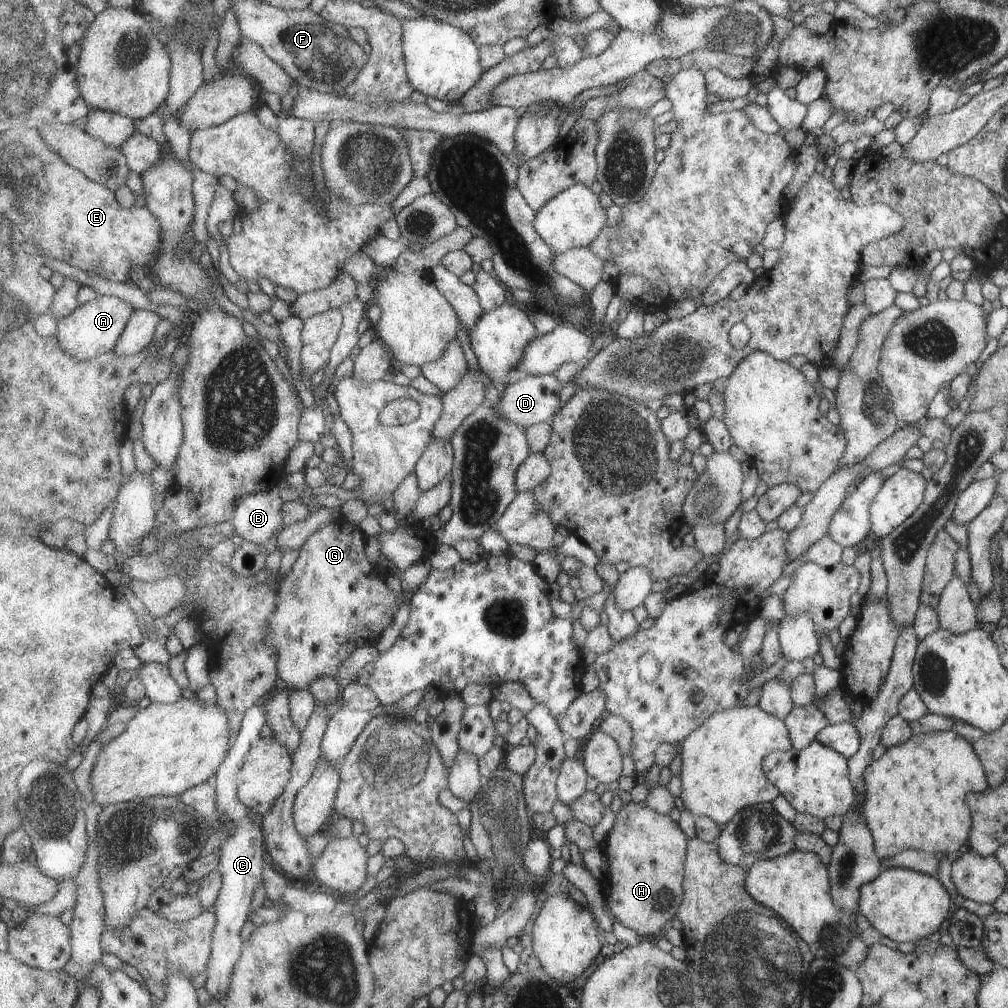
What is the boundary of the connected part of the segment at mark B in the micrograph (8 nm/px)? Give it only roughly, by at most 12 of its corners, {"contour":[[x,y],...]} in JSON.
{"contour":[[244,494],[233,526],[244,540],[265,544],[284,528],[283,498]]}

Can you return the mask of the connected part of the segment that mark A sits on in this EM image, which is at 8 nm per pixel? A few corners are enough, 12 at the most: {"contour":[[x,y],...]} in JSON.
{"contour":[[115,295],[59,319],[57,338],[81,360],[112,353],[137,310]]}

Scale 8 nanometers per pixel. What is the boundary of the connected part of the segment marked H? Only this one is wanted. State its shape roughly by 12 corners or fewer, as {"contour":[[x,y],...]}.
{"contour":[[627,803],[603,844],[607,905],[641,938],[683,904],[688,837]]}

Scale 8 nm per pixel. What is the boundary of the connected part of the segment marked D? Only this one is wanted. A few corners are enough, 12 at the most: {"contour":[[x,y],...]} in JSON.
{"contour":[[550,374],[500,391],[501,418],[525,428],[552,421],[563,385]]}

